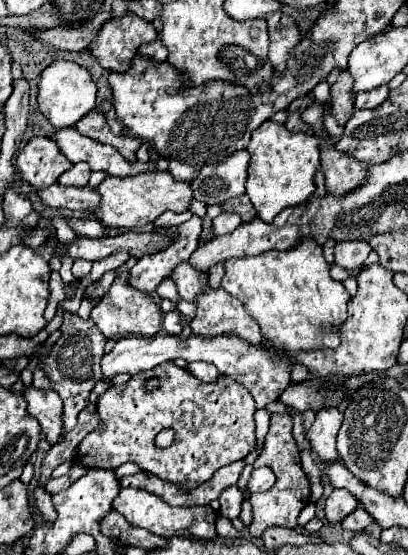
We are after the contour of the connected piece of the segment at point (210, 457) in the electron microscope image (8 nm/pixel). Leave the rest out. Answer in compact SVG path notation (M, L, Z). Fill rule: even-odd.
M173 361L161 363L155 369L141 371L129 379L129 383L113 385L101 395L101 425L93 433L89 433L79 449L77 449L77 461L83 467L97 467L97 469L117 469L123 463L137 463L143 471L157 475L159 479L165 479L181 489L193 489L201 483L209 481L211 475L239 459L245 459L253 447L255 447L255 401L251 393L241 387L239 383L233 383L229 377L219 377L217 381L199 381L193 377L187 369L177 367ZM155 377L159 381L159 387L149 391L145 387L147 379ZM163 429L173 429L175 439L171 447L155 447L155 435Z

